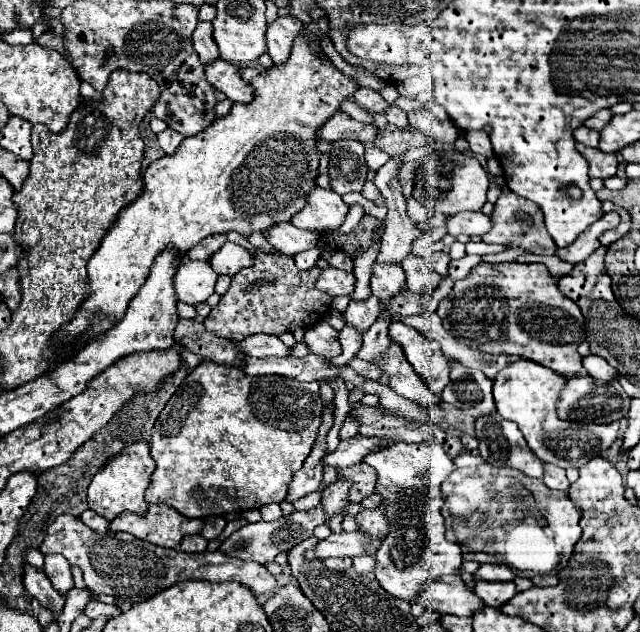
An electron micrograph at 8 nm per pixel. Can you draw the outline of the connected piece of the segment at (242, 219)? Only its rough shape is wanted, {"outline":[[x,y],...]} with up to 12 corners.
{"outline":[[303,29],[287,63],[143,173],[89,261],[119,321],[155,255],[291,221],[317,129],[359,87]]}

